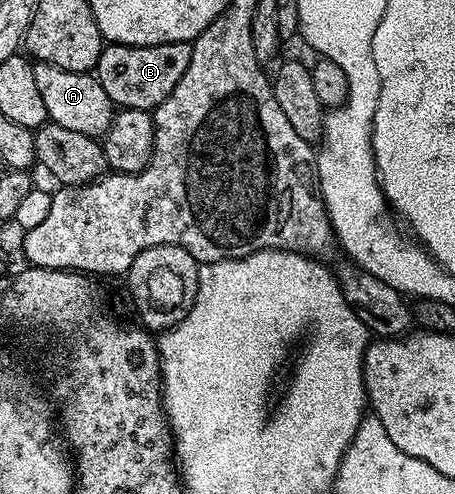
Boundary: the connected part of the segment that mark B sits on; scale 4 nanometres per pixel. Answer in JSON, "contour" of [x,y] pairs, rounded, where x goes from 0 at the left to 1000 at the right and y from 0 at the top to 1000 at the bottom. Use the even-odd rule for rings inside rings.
{"contour":[[[380,85],[303,97],[290,89],[237,87],[218,111],[213,152],[244,209],[270,223],[338,223],[374,194],[407,150],[420,115],[420,89]]]}

